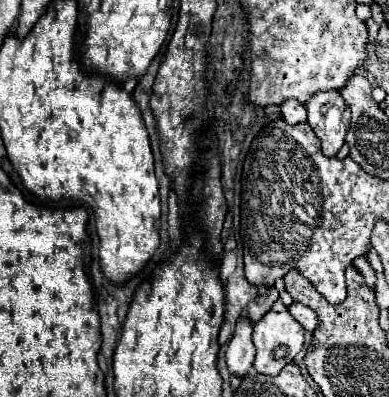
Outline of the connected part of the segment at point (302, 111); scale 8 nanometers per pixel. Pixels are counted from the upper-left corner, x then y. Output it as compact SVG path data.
M287 101L283 107L281 107L281 115L285 121L289 121L289 125L297 125L301 121L307 119L307 109L301 107L299 103L295 101Z

